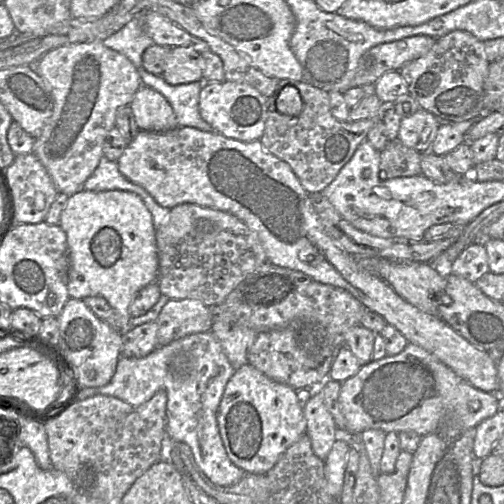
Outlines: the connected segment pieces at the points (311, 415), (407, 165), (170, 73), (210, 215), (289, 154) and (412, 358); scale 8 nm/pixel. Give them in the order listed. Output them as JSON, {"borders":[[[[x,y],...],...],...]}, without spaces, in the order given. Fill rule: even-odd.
{"borders":[[[[317,387],[303,408],[306,419],[306,434],[309,436],[314,453],[323,461],[327,458],[339,429],[324,404],[323,394]]],[[[389,140],[380,151],[381,180],[394,177],[408,177],[421,174],[422,153],[411,149],[399,140]]],[[[191,47],[170,48],[162,73],[170,85],[187,84],[203,80],[205,62],[202,54]]],[[[190,203],[180,204],[170,209],[168,216],[156,229],[156,246],[159,261],[157,284],[161,294],[173,300],[199,300],[208,307],[214,307],[221,304],[246,277],[268,262],[265,251],[257,236],[242,221],[227,212]]],[[[282,79],[275,92],[267,98],[267,120],[260,138],[264,149],[286,162],[303,188],[309,193],[322,192],[337,176],[340,169],[351,159],[357,147],[366,139],[369,130],[380,118],[367,118],[358,121],[339,121],[330,111],[330,98],[327,91],[303,81]],[[286,86],[296,87],[303,101],[303,110],[298,116],[281,114],[276,109],[276,100]]],[[[410,342],[396,355],[386,355],[363,364],[357,374],[341,383],[339,402],[346,419],[347,430],[356,435],[367,429],[381,429],[386,433],[414,431],[420,436],[425,436],[447,423],[474,430],[480,422],[492,417],[501,409],[497,393],[472,386],[435,355]]]]}

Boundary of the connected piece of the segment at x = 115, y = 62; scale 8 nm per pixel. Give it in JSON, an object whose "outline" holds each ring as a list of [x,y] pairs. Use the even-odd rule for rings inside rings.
{"outline":[[[94,40],[90,43],[73,43],[73,44],[68,44],[68,45],[64,45],[64,46],[60,46],[58,48],[52,49],[50,51],[48,51],[47,53],[45,53],[34,65],[24,65],[24,66],[33,66],[34,71],[44,80],[44,82],[46,83],[51,96],[52,96],[52,100],[53,100],[53,112],[51,117],[47,120],[46,124],[44,125],[42,132],[40,134],[40,136],[38,138],[35,138],[34,141],[34,150],[33,152],[35,153],[35,155],[38,157],[38,159],[40,160],[40,162],[43,164],[43,166],[45,167],[45,169],[47,170],[48,174],[50,175],[56,189],[58,192],[63,193],[67,196],[71,196],[81,190],[83,190],[83,184],[84,182],[89,178],[89,176],[94,172],[94,170],[96,169],[96,167],[99,164],[99,161],[101,159],[103,155],[103,142],[104,139],[107,135],[107,133],[116,125],[116,111],[120,106],[126,106],[126,105],[130,105],[135,93],[139,90],[139,88],[142,86],[142,82],[141,82],[141,77],[139,75],[138,69],[135,67],[135,65],[124,55],[120,54],[119,52],[112,50],[108,47],[106,47],[101,40]]]}

